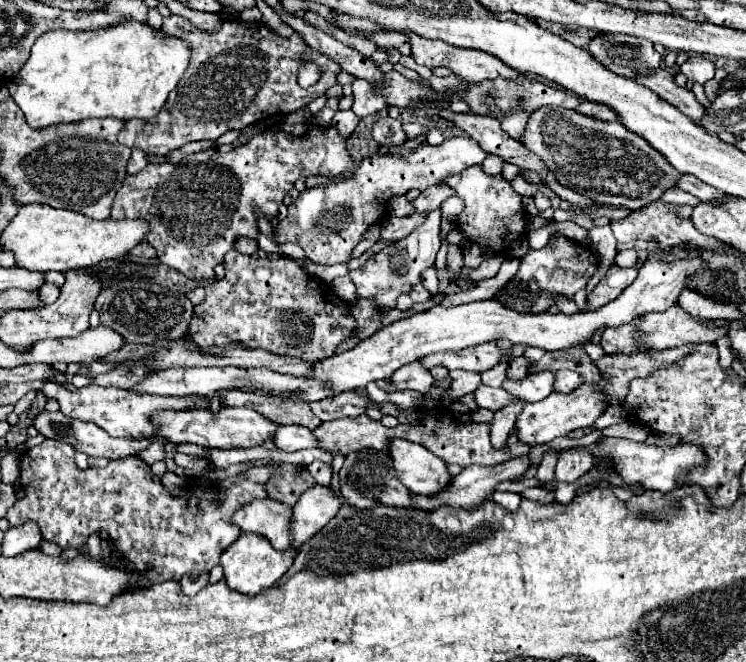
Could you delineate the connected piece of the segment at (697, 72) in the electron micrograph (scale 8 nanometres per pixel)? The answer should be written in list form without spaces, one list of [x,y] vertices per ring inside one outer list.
[[[692,54],[692,56],[688,56],[688,60],[680,66],[680,72],[682,72],[690,82],[706,84],[708,80],[714,78],[714,62],[710,62],[708,58],[704,58],[704,56],[700,56],[700,54]]]

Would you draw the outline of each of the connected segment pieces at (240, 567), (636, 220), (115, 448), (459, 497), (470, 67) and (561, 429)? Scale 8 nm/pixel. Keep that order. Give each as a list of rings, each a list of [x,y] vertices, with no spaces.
[[[242,534],[228,550],[224,550],[222,558],[220,558],[220,566],[224,568],[224,580],[228,584],[228,588],[240,592],[240,594],[248,594],[254,596],[264,588],[270,588],[276,580],[282,578],[282,574],[292,566],[294,562],[294,550],[284,550],[278,552],[272,548],[272,544],[268,544],[266,538],[258,536],[258,534]]]
[[[652,202],[652,204],[636,210],[636,212],[632,212],[624,220],[614,220],[610,226],[612,226],[612,232],[614,232],[618,242],[634,242],[640,238],[640,240],[654,240],[656,246],[660,246],[660,248],[672,248],[680,242],[694,244],[698,248],[714,248],[714,250],[722,250],[722,246],[724,246],[724,242],[700,234],[692,226],[690,218],[680,218],[676,214],[676,210],[672,210],[672,204],[664,204],[664,202]]]
[[[42,412],[36,416],[34,420],[34,428],[46,436],[46,438],[54,438],[60,442],[66,442],[70,446],[74,446],[78,452],[84,452],[88,456],[100,456],[100,458],[108,458],[108,460],[120,460],[126,456],[138,456],[142,450],[146,450],[150,446],[150,438],[140,438],[140,440],[128,440],[128,438],[110,438],[108,432],[104,432],[100,426],[92,424],[92,422],[80,422],[80,420],[72,420],[68,416],[64,416],[62,412]]]
[[[524,456],[524,458],[510,458],[506,460],[504,464],[500,466],[466,466],[462,468],[460,474],[452,476],[452,482],[440,490],[440,494],[434,494],[434,496],[414,496],[412,498],[412,508],[416,510],[438,510],[440,506],[452,506],[452,508],[462,508],[462,510],[472,510],[476,506],[480,506],[480,502],[486,502],[494,490],[496,490],[496,484],[500,482],[514,482],[514,480],[520,480],[524,476],[524,472],[532,466],[530,458]]]
[[[406,32],[410,36],[410,44],[412,44],[412,58],[418,62],[418,64],[424,64],[428,68],[436,68],[436,66],[446,66],[450,68],[456,76],[460,76],[464,82],[482,82],[482,80],[496,80],[496,78],[506,78],[506,80],[514,80],[520,76],[518,70],[510,68],[508,64],[500,62],[498,58],[494,58],[492,54],[488,52],[482,52],[482,50],[468,50],[468,48],[456,48],[456,46],[448,46],[446,42],[440,42],[440,40],[426,40],[426,38],[420,38],[412,32]]]
[[[582,384],[570,394],[552,392],[548,398],[540,400],[540,402],[524,404],[524,408],[516,420],[516,426],[514,426],[514,434],[520,438],[520,442],[524,442],[528,446],[546,444],[546,442],[554,440],[556,436],[566,436],[568,432],[572,432],[576,428],[592,426],[594,420],[604,414],[604,410],[606,410],[604,392],[600,392],[600,388],[592,390],[590,384]]]

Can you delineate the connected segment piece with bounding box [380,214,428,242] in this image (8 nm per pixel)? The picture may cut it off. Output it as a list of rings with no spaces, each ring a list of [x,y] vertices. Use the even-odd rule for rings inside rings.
[[[412,214],[412,216],[406,216],[406,218],[396,218],[396,216],[390,216],[388,222],[382,226],[382,234],[380,238],[382,240],[388,240],[388,242],[398,242],[402,240],[404,236],[408,236],[414,228],[418,228],[424,218],[428,214]]]

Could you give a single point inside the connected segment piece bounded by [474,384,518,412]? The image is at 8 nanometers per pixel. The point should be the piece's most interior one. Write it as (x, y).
(492, 398)

